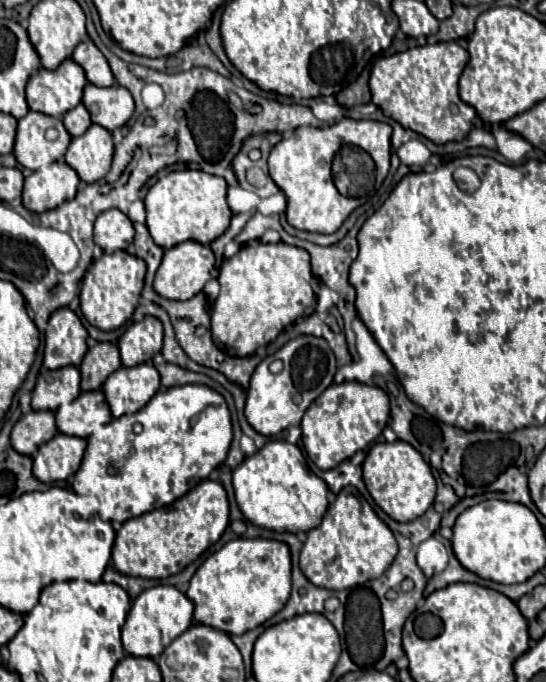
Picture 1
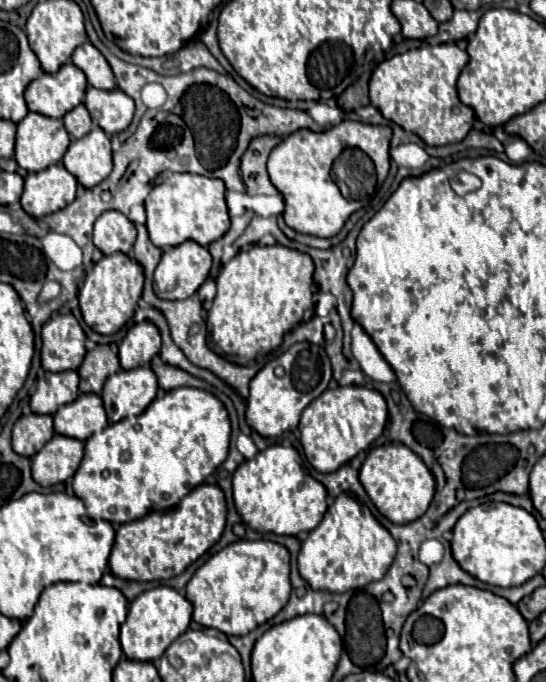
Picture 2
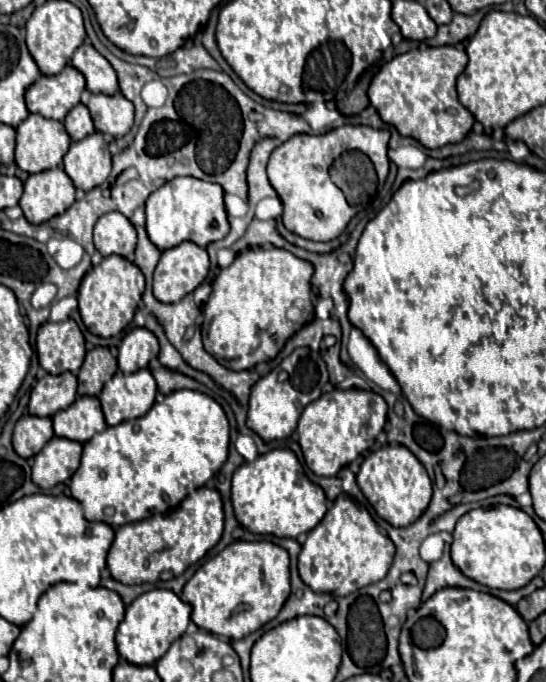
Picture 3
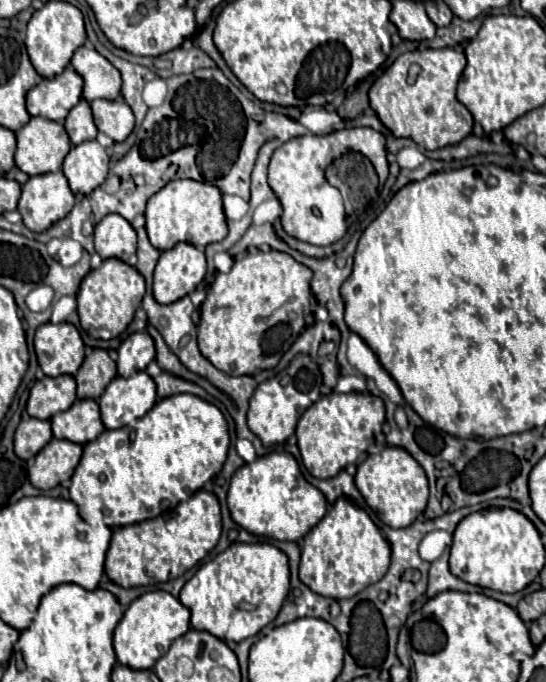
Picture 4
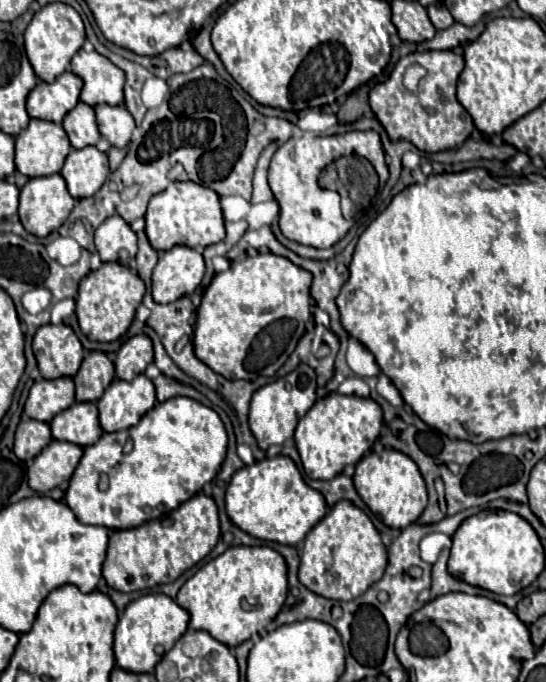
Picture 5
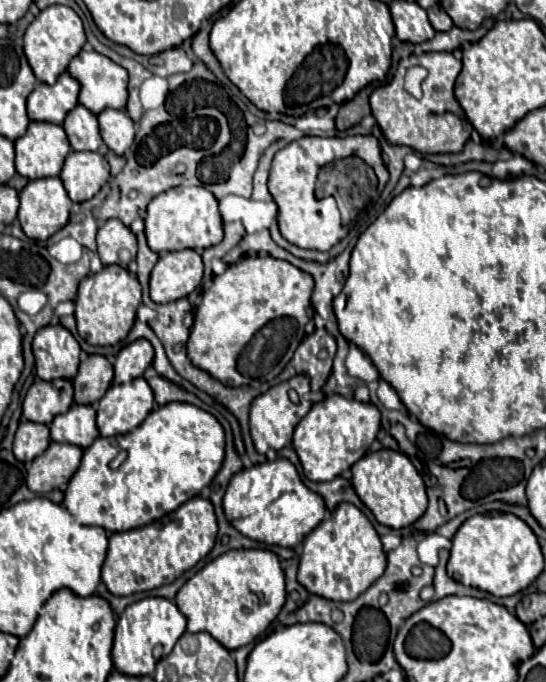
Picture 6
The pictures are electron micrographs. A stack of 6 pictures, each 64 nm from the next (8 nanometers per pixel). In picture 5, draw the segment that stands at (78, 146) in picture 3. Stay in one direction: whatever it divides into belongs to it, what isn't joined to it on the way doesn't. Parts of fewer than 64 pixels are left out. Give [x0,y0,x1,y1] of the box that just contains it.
[60,146,110,198]

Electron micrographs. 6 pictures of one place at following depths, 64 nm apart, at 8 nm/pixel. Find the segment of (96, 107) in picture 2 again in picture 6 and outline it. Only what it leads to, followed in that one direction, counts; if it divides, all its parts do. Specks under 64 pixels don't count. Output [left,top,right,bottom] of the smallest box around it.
[98,110,134,156]

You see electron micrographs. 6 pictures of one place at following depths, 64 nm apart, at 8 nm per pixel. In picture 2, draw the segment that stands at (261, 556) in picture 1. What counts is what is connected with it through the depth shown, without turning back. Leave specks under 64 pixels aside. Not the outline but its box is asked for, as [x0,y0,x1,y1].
[186,540,290,636]

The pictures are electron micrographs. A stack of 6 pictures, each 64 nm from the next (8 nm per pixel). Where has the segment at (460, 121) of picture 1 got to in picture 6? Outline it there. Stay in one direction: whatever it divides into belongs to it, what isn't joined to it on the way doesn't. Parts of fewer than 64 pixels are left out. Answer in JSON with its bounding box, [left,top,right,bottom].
[370,52,472,154]

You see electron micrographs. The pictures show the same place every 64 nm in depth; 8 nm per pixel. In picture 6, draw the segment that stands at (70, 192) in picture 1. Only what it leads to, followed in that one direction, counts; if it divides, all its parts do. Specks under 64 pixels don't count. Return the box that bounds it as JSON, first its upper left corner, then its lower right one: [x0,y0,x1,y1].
[18,176,72,240]

